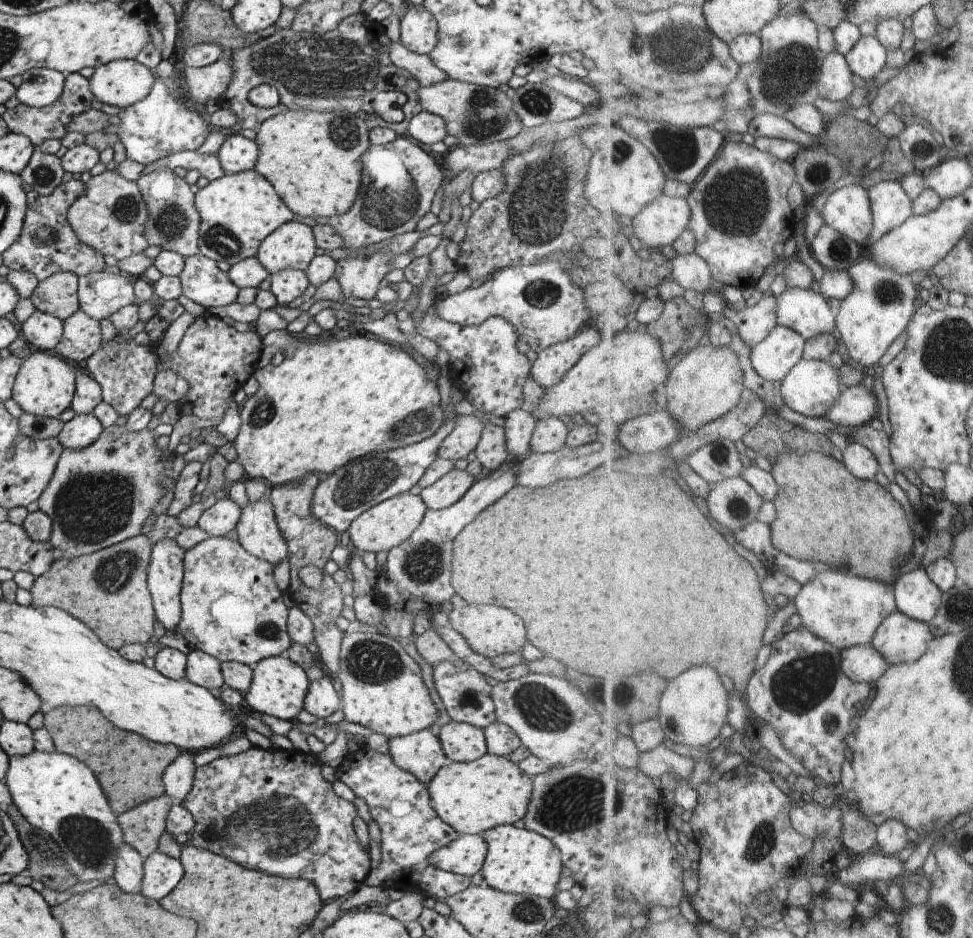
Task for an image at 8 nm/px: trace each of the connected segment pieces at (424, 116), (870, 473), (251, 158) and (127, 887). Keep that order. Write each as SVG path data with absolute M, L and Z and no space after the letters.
M424 110L411 118L407 128L407 136L412 136L420 144L428 144L428 146L444 140L447 134L445 120L437 114Z
M862 443L850 444L844 452L844 461L861 479L875 481L876 476L882 472L882 464L878 460L878 455Z
M229 133L218 151L218 158L226 174L236 174L240 171L252 170L259 155L256 141L241 134Z
M128 843L119 846L113 877L124 893L138 893L143 877L142 855Z

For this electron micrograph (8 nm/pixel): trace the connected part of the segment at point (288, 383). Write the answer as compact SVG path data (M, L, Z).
M362 330L353 332L349 337L342 340L329 340L328 342L314 342L306 348L290 348L290 353L286 353L286 358L281 364L268 364L264 368L256 368L254 378L258 380L260 387L258 391L247 397L245 403L240 408L241 427L236 440L233 440L237 450L237 459L245 470L246 478L264 479L269 486L286 484L286 482L301 481L302 477L310 473L330 474L334 470L348 464L350 460L361 459L370 453L382 452L398 447L408 446L421 440L427 439L445 423L445 414L440 407L440 392L438 391L437 381L432 381L424 365L418 363L409 353L378 337L374 337Z

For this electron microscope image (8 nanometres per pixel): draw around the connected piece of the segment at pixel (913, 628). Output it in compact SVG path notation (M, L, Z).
M898 610L886 619L873 643L893 666L926 656L935 637L931 623Z

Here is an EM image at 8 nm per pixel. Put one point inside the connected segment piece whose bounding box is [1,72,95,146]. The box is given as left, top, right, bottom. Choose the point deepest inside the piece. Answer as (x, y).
(50, 122)

